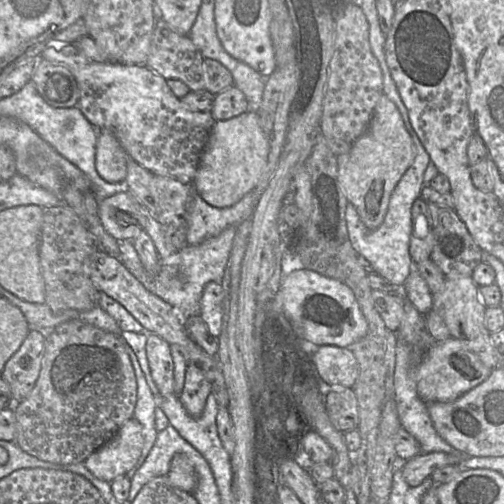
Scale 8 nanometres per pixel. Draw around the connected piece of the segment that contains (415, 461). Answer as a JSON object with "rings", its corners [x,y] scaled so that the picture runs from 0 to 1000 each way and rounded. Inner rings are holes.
{"rings":[[[881,897],[835,899],[808,913],[798,929],[804,954],[815,966],[831,964],[843,950],[869,931],[909,923],[931,903],[909,905]]]}

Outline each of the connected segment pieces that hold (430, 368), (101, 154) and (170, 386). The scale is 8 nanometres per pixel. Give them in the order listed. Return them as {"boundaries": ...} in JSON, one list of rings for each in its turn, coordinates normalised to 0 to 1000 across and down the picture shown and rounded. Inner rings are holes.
{"boundaries":[[[[889,671],[863,679],[841,702],[841,712],[821,732],[827,780],[845,802],[899,798],[958,760],[978,732],[964,728],[913,675]]],[[[196,258],[188,327],[196,347],[218,363],[246,361],[258,312],[224,262]]],[[[292,661],[290,700],[302,750],[327,788],[345,782],[345,720],[337,683],[306,661]]]]}

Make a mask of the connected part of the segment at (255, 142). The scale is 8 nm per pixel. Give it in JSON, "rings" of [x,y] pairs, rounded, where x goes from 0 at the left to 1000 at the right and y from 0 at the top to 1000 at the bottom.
{"rings":[[[488,220],[452,238],[427,240],[381,361],[385,375],[415,407],[456,411],[506,375],[532,306],[534,282],[510,222]]]}

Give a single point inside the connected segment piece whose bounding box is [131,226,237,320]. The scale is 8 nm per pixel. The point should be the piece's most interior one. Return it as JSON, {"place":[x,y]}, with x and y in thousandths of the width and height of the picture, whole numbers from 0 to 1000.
{"place":[357,558]}

